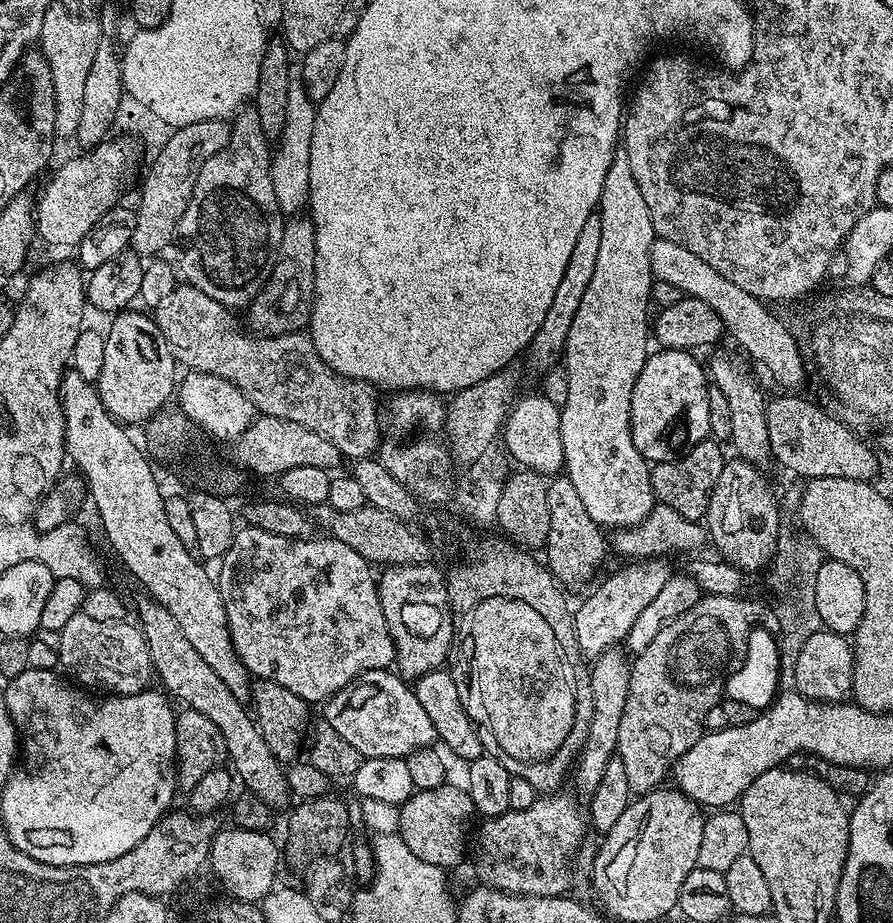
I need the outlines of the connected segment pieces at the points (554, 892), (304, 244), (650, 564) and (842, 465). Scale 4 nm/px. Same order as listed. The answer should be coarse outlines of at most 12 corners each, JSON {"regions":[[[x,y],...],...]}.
{"regions":[[[568,792],[483,821],[481,885],[562,896],[585,843]],[[311,215],[284,221],[271,277],[245,309],[247,329],[305,329],[316,293]],[[667,559],[628,562],[574,612],[585,658],[627,641]],[[767,401],[774,460],[793,477],[860,480],[876,456],[824,408]]]}

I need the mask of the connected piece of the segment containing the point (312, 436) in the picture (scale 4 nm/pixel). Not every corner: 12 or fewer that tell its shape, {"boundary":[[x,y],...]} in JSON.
{"boundary":[[257,415],[231,445],[237,465],[279,477],[329,470],[341,452],[298,422]]}

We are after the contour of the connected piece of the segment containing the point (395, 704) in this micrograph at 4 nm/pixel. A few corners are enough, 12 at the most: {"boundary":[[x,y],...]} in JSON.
{"boundary":[[388,668],[327,700],[328,720],[362,758],[435,745],[415,691]]}

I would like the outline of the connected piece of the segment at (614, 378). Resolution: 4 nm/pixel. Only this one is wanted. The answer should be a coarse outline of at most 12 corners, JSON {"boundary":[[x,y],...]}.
{"boundary":[[623,150],[562,363],[563,471],[601,529],[658,502],[630,398],[658,237]]}

